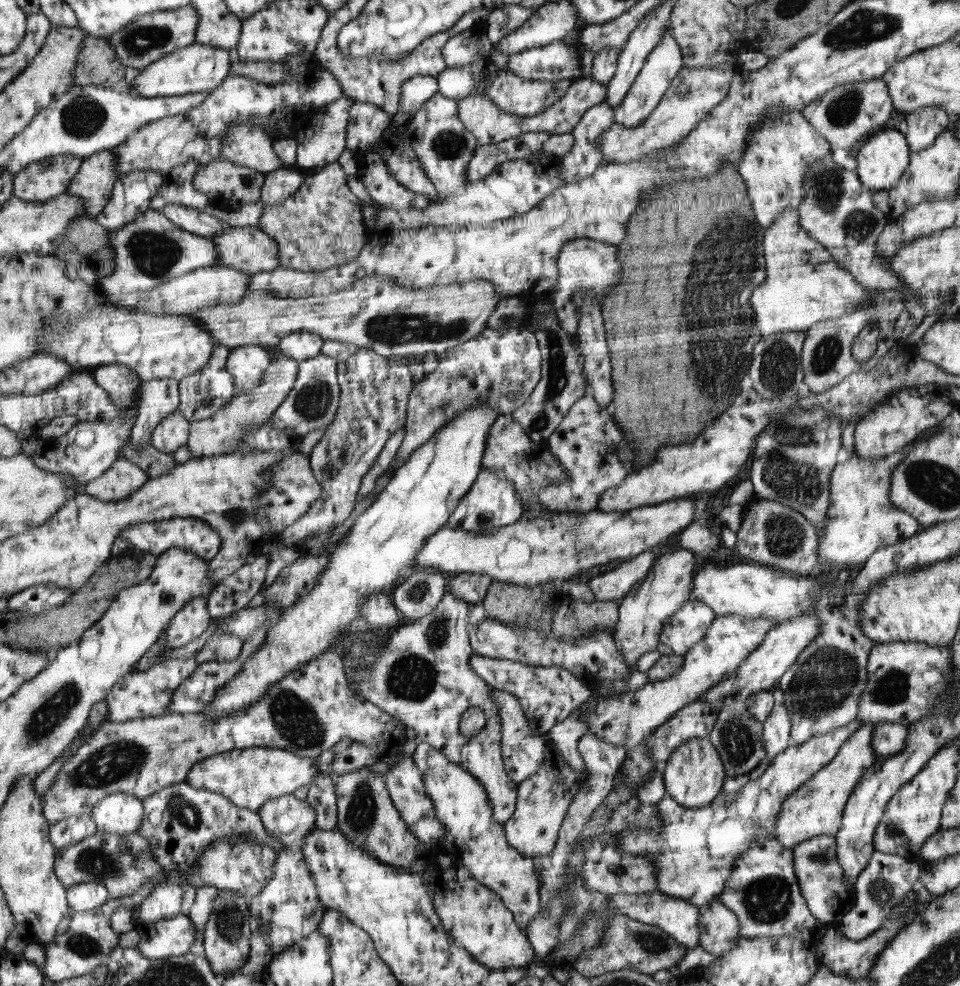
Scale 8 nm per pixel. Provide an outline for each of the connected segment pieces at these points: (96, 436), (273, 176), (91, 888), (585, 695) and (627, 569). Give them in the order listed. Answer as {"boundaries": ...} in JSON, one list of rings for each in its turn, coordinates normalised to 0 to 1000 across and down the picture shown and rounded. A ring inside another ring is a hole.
{"boundaries":[[[[142,411],[133,413],[131,424],[119,426],[110,430],[104,427],[83,427],[77,434],[73,434],[69,440],[60,443],[43,445],[32,466],[42,475],[55,480],[72,481],[79,488],[79,495],[88,495],[95,487],[101,486],[118,473],[127,462],[128,452],[136,444],[135,438],[142,430],[144,421]]],[[[292,170],[277,175],[271,205],[279,209],[292,207],[304,199],[317,183],[318,178],[311,171]]],[[[84,896],[70,901],[70,917],[76,926],[90,926],[108,918],[115,907],[108,896]]],[[[493,664],[489,672],[494,682],[502,687],[513,698],[538,707],[543,714],[553,741],[566,746],[582,732],[595,726],[599,719],[613,710],[618,703],[618,696],[600,688],[593,680],[581,674],[558,676],[523,668],[511,668]]],[[[676,557],[665,564],[657,565],[655,570],[648,571],[641,578],[622,583],[611,590],[615,600],[621,610],[639,610],[648,608],[657,594],[670,586],[679,575],[684,557]]]]}

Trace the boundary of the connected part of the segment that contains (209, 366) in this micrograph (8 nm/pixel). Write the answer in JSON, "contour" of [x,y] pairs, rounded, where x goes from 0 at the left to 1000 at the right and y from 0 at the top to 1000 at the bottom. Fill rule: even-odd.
{"contour":[[[226,350],[219,357],[217,368],[200,381],[196,381],[186,388],[185,417],[198,428],[214,426],[223,423],[225,418],[235,410],[240,410],[241,405],[248,399],[242,381],[235,376],[235,364],[240,354],[236,351]]]}

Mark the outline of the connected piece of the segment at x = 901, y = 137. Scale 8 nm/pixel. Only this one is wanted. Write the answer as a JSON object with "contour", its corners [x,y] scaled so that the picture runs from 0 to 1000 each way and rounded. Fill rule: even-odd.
{"contour":[[[919,130],[892,156],[892,174],[900,191],[908,195],[927,192],[946,170],[948,160],[943,137],[933,131]]]}

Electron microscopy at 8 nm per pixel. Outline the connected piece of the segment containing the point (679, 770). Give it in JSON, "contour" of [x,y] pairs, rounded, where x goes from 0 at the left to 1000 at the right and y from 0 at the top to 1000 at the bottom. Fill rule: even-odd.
{"contour":[[[720,748],[711,753],[689,778],[693,805],[717,819],[739,817],[747,809],[754,795],[754,787],[757,786],[754,785],[755,779],[752,779],[752,772],[750,764],[739,748]]]}

